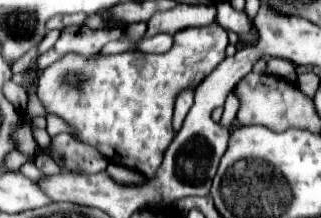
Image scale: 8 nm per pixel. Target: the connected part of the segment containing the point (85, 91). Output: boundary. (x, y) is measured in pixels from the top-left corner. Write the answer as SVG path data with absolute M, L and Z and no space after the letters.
M217 22L185 28L165 54L123 52L83 58L67 54L39 72L37 94L47 112L61 116L77 130L77 138L95 146L113 164L155 176L165 148L173 142L173 104L183 88L195 88L225 58L227 30Z

